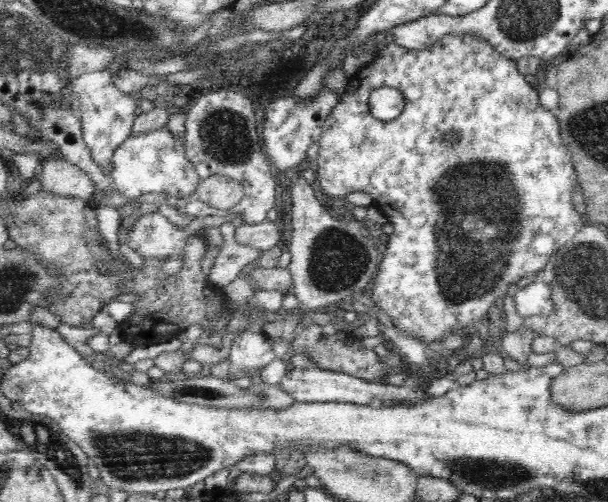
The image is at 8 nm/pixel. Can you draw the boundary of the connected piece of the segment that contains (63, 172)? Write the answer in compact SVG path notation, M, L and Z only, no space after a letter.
M52 157L44 160L36 176L45 193L60 197L74 197L86 201L92 200L94 185L88 173L68 163L64 157Z

